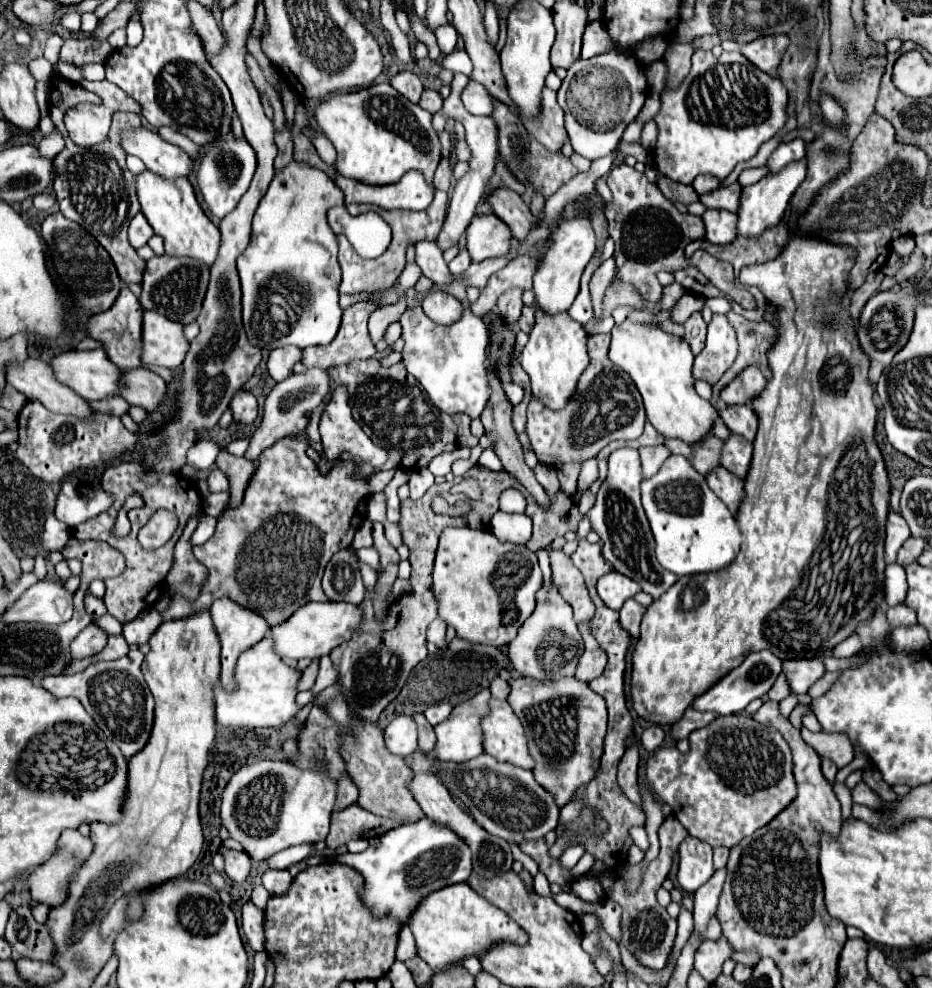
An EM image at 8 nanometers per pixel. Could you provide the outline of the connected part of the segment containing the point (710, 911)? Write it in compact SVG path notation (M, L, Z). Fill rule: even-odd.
M726 868L716 870L712 878L694 894L694 930L702 932L708 924L708 920L716 914L718 896L722 892L722 884L726 880Z

